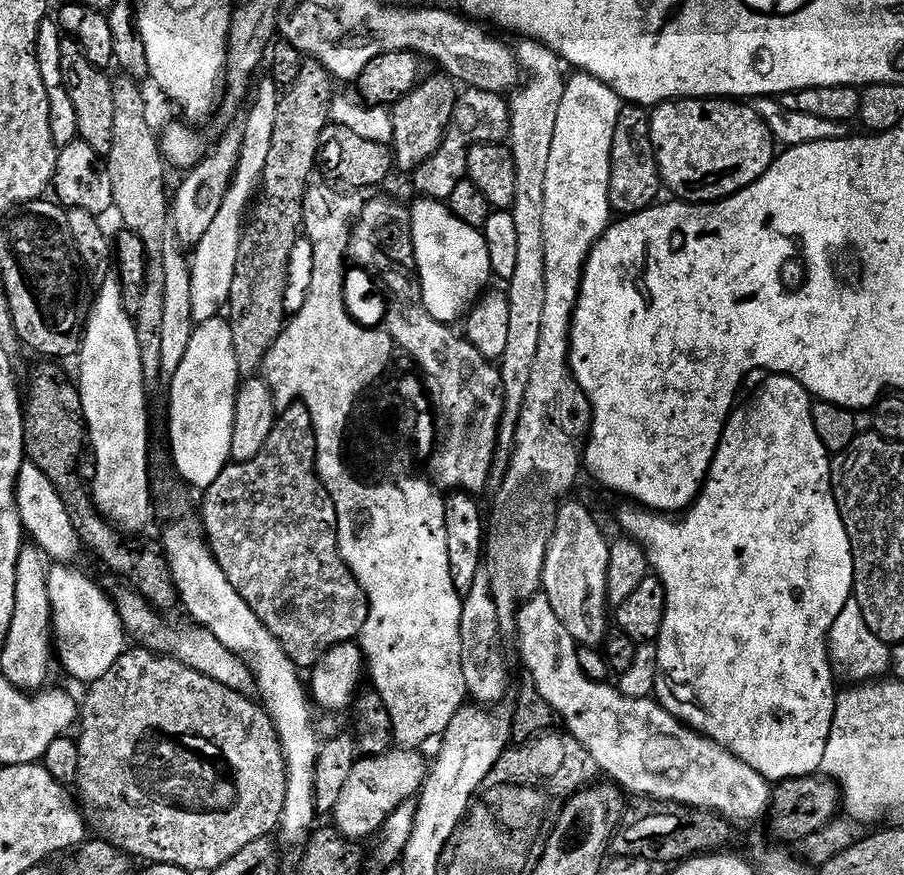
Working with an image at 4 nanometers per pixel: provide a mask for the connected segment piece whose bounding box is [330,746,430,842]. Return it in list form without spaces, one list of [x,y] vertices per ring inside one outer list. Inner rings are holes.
[[[396,746],[391,752],[383,752],[381,756],[357,759],[354,770],[350,770],[346,786],[342,786],[338,806],[330,813],[331,819],[336,819],[336,831],[345,840],[364,842],[367,836],[375,837],[384,827],[388,816],[394,814],[403,803],[411,801],[423,789],[430,764],[420,755],[419,751]]]

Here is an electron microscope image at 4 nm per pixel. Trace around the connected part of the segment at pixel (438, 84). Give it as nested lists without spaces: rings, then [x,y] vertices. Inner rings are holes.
[[[435,75],[421,79],[409,96],[403,96],[390,108],[393,120],[393,140],[390,147],[394,153],[395,167],[399,171],[401,168],[405,174],[415,172],[418,166],[422,166],[422,162],[433,156],[438,146],[442,146],[452,121],[458,85],[451,76]]]

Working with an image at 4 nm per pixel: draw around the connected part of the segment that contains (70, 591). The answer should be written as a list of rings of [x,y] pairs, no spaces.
[[[53,563],[48,570],[50,606],[52,607],[52,627],[54,629],[54,652],[61,664],[76,680],[91,682],[102,678],[114,662],[126,650],[124,623],[120,621],[120,611],[115,606],[113,597],[107,596],[88,576],[83,576],[76,566],[67,563]]]

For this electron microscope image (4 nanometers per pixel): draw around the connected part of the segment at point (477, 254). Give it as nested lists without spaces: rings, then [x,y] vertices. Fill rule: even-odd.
[[[419,197],[409,209],[412,244],[415,247],[420,292],[428,313],[437,321],[452,324],[463,317],[493,277],[489,248],[483,233],[457,218],[443,201]]]

